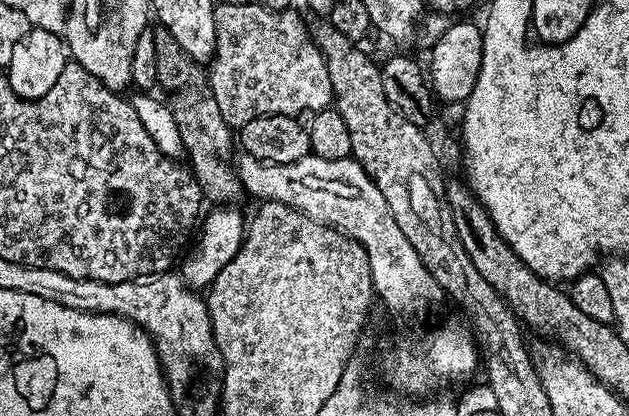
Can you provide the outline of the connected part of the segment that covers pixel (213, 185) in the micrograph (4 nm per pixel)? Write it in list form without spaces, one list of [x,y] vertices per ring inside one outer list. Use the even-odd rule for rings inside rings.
[[[180,89],[171,96],[170,106],[181,133],[183,154],[190,164],[190,170],[200,186],[201,196],[212,205],[232,205],[242,195],[240,179],[236,176],[235,166],[228,163],[228,150],[234,147],[234,131],[228,126],[226,117],[222,117],[222,109],[218,109],[218,101],[210,93],[204,95],[193,89]]]

